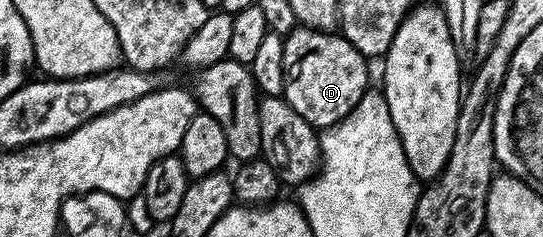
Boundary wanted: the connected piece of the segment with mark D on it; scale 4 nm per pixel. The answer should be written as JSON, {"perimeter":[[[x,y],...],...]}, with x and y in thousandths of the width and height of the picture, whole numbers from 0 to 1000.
{"perimeter":[[[545,110],[534,143],[521,152],[523,397],[521,414],[564,515],[584,544],[602,544],[628,519],[659,443],[659,426],[680,380],[678,283],[672,249],[645,173],[611,131],[580,131],[576,114]]]}

